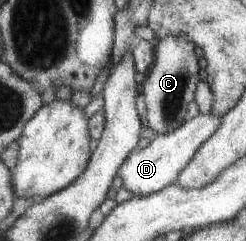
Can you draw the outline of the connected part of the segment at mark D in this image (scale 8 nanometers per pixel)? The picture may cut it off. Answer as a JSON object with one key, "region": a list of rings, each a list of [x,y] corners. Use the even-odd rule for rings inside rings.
{"region":[[[198,114],[169,133],[155,135],[145,148],[129,153],[117,169],[123,188],[135,197],[153,195],[167,185],[175,185],[179,171],[187,165],[195,150],[219,127],[219,121],[215,115]]]}

